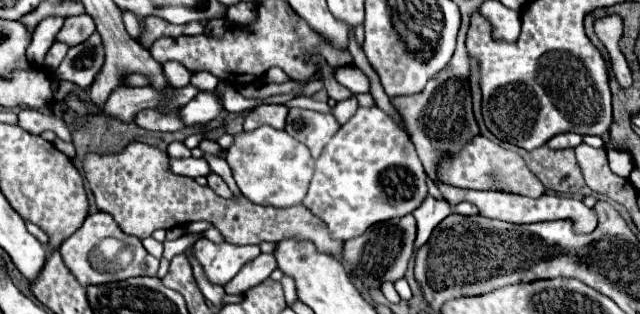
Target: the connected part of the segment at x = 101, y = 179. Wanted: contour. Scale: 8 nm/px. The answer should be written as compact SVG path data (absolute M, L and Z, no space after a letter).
M130 143L122 153L86 155L84 175L94 191L98 209L110 213L122 231L140 239L152 235L154 229L170 229L204 219L212 221L224 239L234 245L258 245L260 241L278 243L294 237L300 241L312 241L320 253L328 253L336 259L342 259L344 253L344 241L332 239L324 221L316 219L316 215L312 215L312 211L302 203L280 209L254 205L244 197L222 199L212 189L198 185L194 179L172 173L168 161L164 157L152 157L152 145L146 143Z

